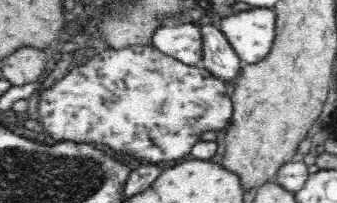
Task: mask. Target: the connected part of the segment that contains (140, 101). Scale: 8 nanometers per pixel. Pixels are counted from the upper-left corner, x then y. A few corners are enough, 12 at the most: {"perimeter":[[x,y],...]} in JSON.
{"perimeter":[[154,45],[108,48],[40,94],[56,142],[184,158],[228,126],[226,83]]}

